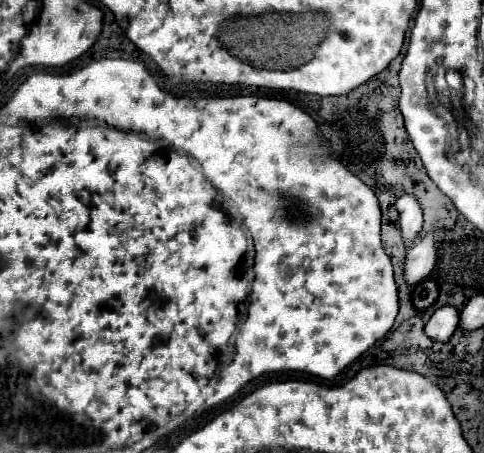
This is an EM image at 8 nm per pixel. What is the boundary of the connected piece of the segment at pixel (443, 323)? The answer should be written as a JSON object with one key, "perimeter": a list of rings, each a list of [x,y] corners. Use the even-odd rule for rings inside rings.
{"perimeter":[[[445,304],[439,310],[435,310],[433,316],[429,318],[429,322],[425,324],[425,334],[431,340],[447,342],[457,326],[459,326],[459,310],[451,304]]]}

